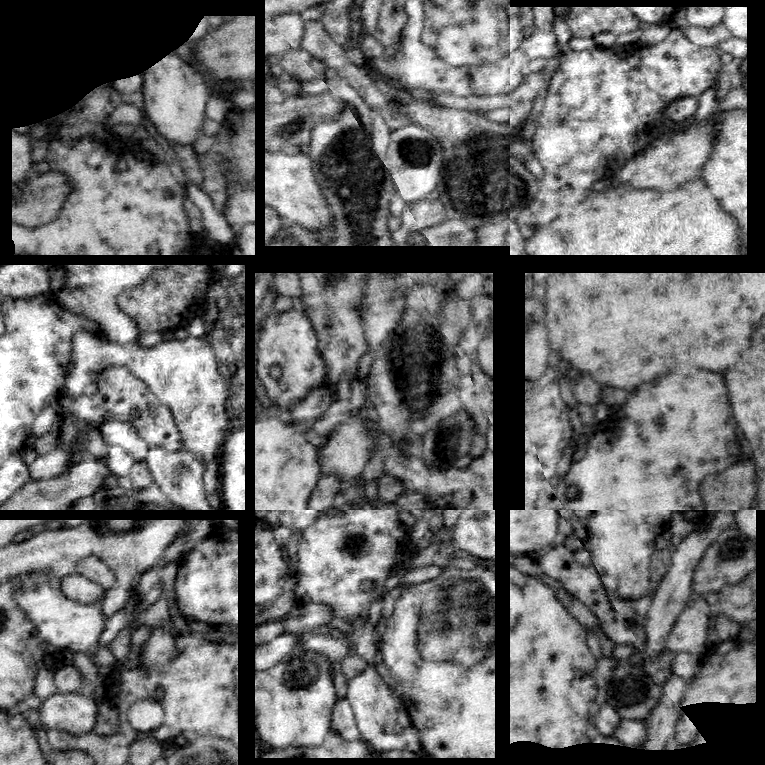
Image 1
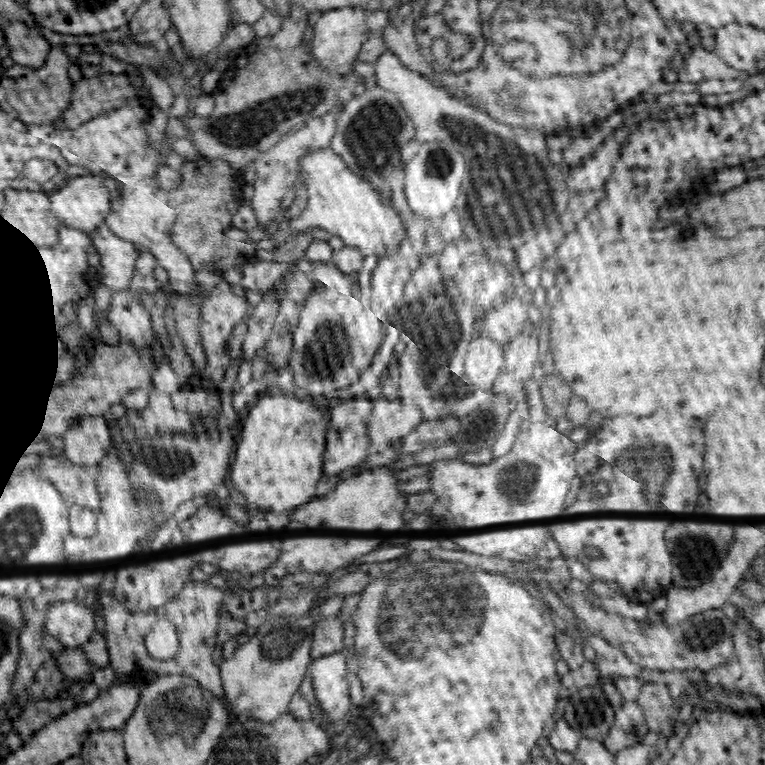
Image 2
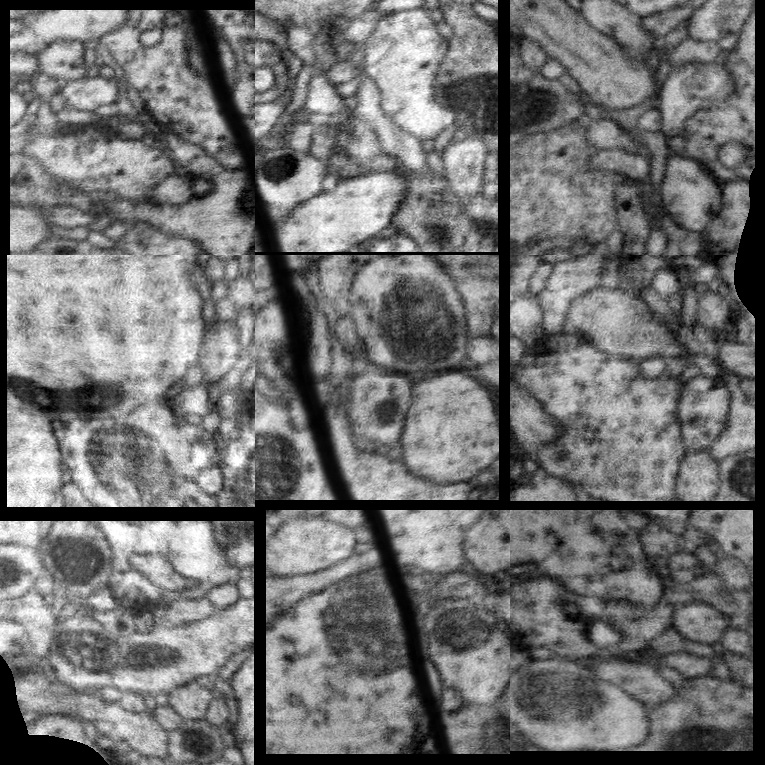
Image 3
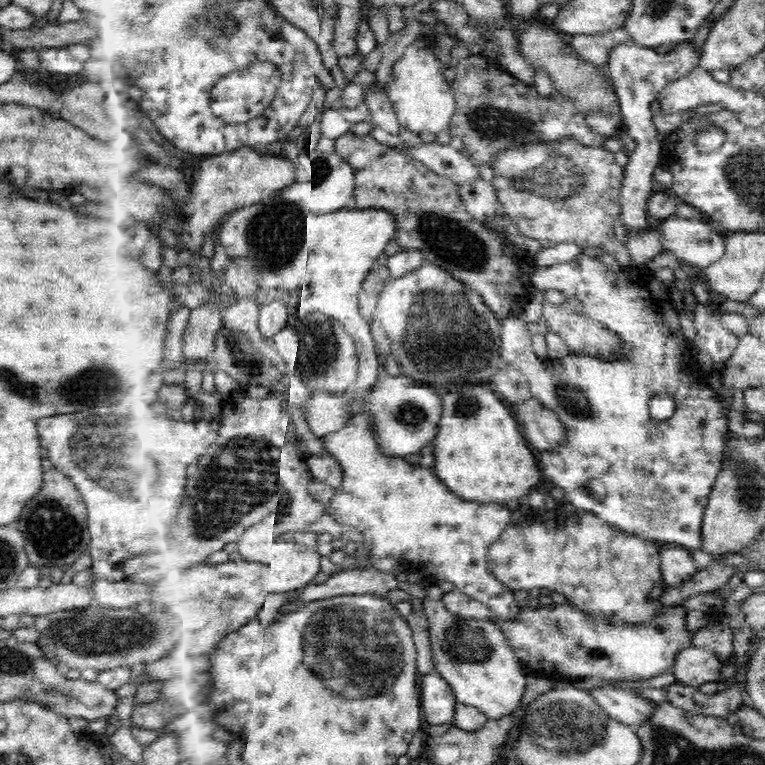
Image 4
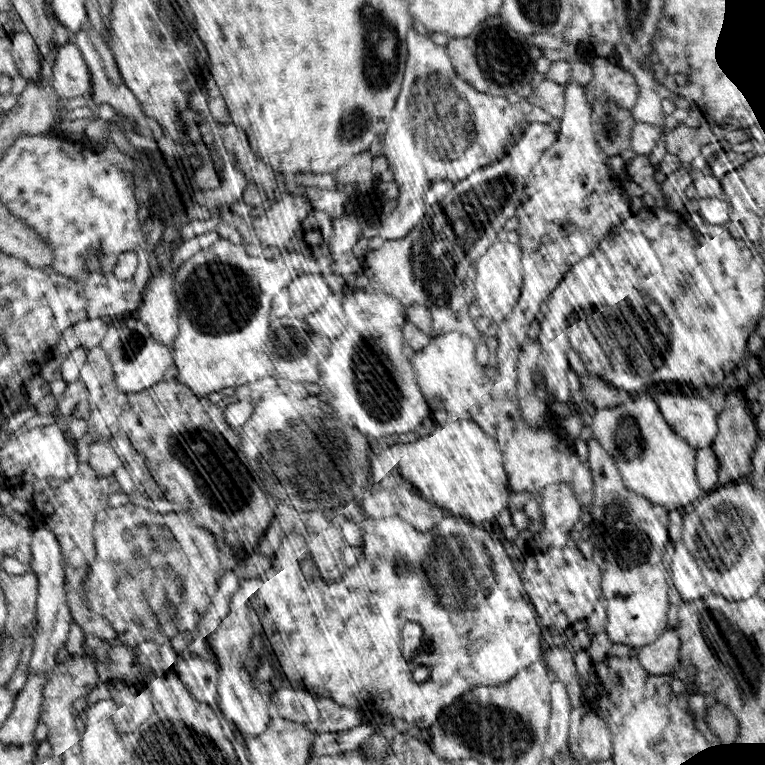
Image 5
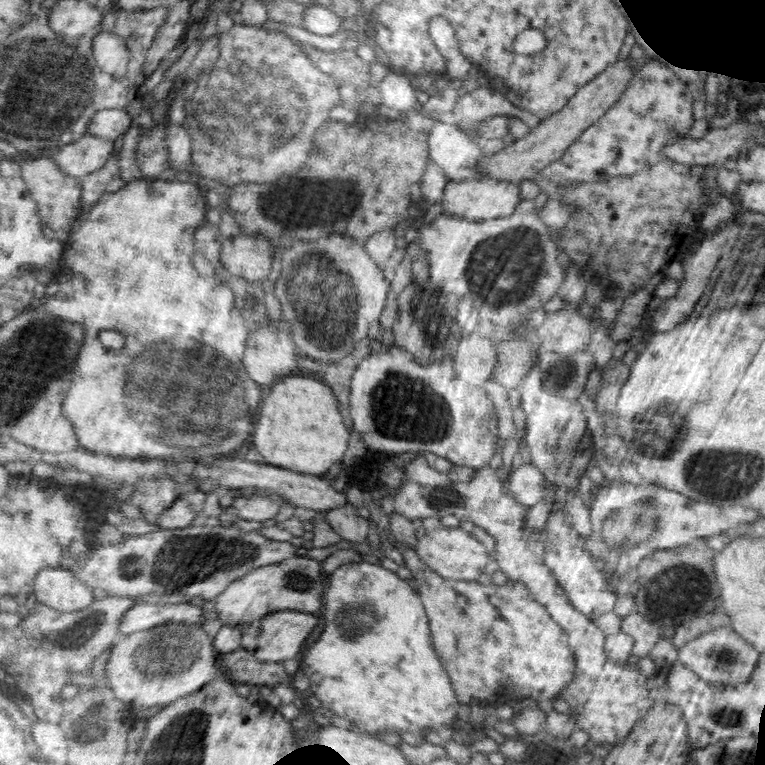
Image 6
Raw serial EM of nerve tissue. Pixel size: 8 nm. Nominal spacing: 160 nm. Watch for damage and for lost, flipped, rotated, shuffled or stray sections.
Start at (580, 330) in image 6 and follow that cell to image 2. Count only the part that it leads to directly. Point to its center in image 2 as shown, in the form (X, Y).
(557, 395)

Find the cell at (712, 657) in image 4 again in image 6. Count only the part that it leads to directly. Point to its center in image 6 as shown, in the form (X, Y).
(58, 589)

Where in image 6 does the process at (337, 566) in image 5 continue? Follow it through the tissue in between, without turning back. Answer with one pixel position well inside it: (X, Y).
(247, 258)

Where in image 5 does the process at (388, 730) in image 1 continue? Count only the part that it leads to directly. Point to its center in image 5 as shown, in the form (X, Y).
(696, 420)

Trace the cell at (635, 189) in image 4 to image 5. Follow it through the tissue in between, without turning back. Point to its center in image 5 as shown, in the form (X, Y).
(18, 729)

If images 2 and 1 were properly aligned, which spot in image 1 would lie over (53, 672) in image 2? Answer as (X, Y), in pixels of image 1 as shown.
(81, 760)

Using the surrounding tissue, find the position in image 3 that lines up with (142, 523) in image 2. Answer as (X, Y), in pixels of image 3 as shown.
(622, 485)

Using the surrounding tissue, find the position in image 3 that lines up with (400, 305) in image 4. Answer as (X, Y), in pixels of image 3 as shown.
(374, 285)

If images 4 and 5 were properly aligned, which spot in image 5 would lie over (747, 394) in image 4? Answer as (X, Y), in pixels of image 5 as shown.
(401, 741)

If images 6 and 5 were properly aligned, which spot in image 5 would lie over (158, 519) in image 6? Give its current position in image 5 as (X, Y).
(586, 573)

